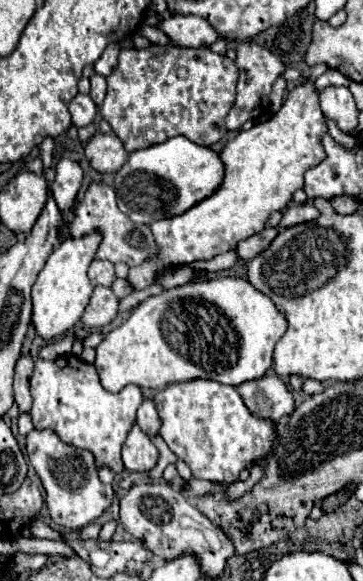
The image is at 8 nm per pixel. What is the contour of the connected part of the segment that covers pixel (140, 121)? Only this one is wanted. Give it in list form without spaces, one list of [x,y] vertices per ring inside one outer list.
[[[149,45],[145,49],[123,49],[119,53],[117,69],[107,77],[107,95],[99,111],[129,153],[167,141],[177,135],[185,135],[199,145],[215,145],[227,133],[225,115],[235,101],[237,77],[239,73],[235,61],[225,55],[213,53],[209,47],[183,49],[175,45]]]

